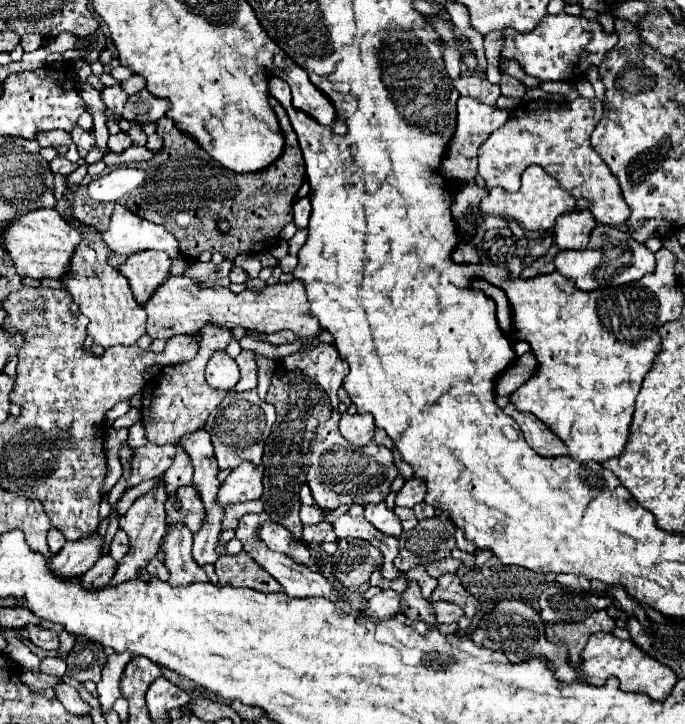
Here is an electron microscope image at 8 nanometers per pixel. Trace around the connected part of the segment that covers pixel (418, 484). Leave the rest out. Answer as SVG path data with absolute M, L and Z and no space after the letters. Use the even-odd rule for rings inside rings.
M409 478L409 480L405 480L403 488L399 490L399 494L395 498L395 504L397 506L415 506L415 504L423 502L423 496L425 496L423 480Z

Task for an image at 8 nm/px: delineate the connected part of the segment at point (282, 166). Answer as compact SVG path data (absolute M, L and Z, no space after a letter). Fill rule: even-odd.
M271 98L273 110L277 110L277 120L285 134L285 152L269 168L255 174L235 174L215 162L205 150L177 128L163 136L163 148L145 162L147 180L143 184L143 194L137 190L121 200L123 206L137 212L137 216L161 224L179 240L179 250L183 256L197 260L201 252L219 252L227 260L243 252L267 252L279 242L281 230L293 220L293 198L301 184L305 182L305 162L297 136L289 124L289 116L283 106ZM217 218L225 218L231 224L229 234L217 230Z

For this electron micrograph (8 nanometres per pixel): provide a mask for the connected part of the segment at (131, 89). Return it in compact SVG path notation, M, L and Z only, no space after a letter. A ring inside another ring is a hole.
M133 74L129 80L125 80L125 82L121 82L121 88L131 96L131 94L137 94L137 92L141 92L143 88L145 88L145 80L141 78L141 76L137 76L137 74Z

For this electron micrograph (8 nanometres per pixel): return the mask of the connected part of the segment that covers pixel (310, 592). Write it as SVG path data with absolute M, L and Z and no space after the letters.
M263 511L257 514L246 514L240 518L235 536L237 536L237 540L241 540L243 550L245 550L249 556L253 556L253 560L255 560L261 568L265 568L265 570L283 586L283 590L285 590L289 596L295 596L295 598L323 596L323 598L329 598L329 600L333 600L333 602L335 602L335 600L341 600L341 598L343 598L343 592L337 592L337 590L331 586L331 582L325 580L319 572L311 572L307 566L297 564L293 558L289 558L289 556L285 556L285 554L281 554L281 552L269 550L263 542L259 542L259 538L256 536L256 527L270 520L269 514Z

